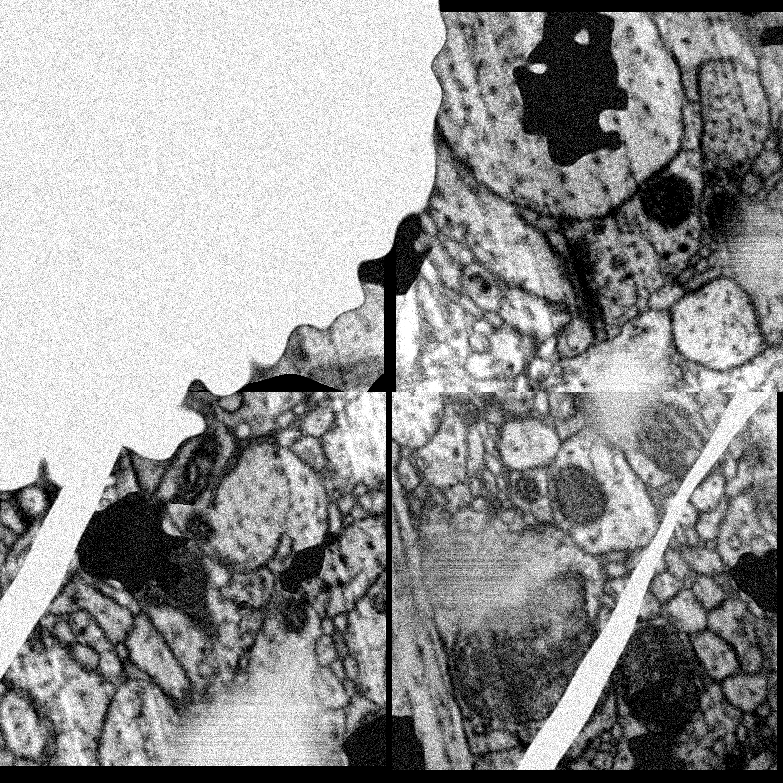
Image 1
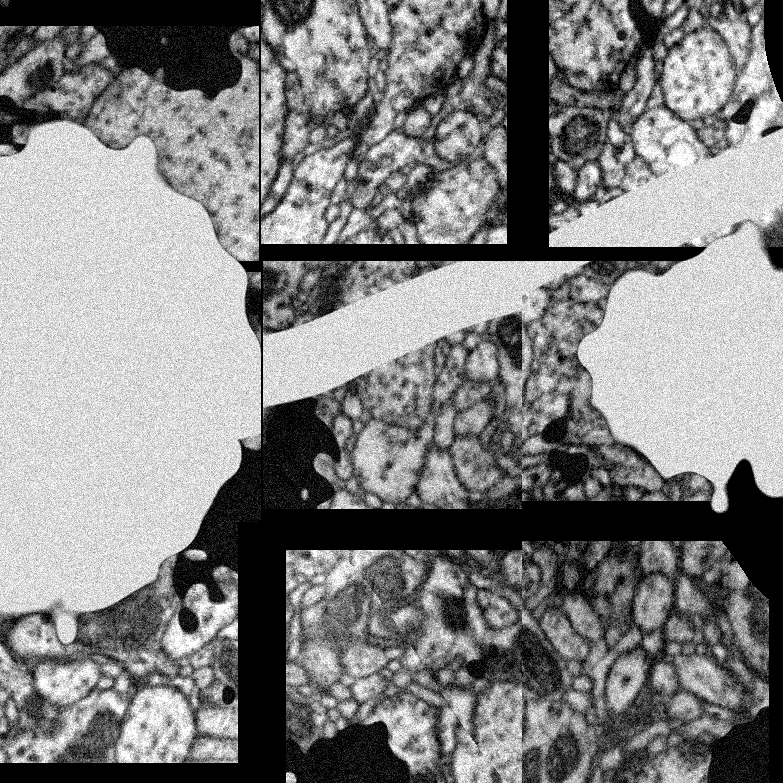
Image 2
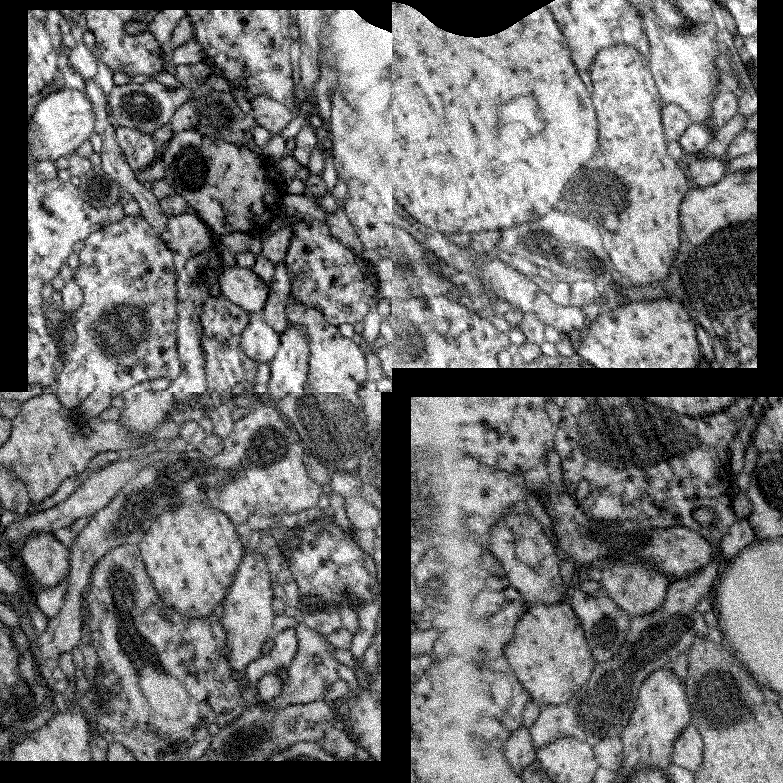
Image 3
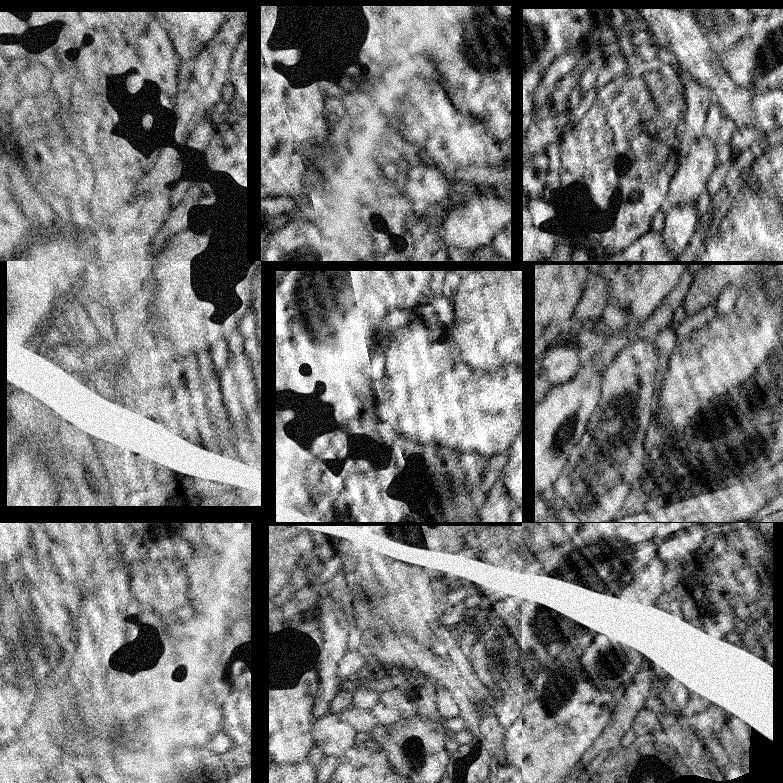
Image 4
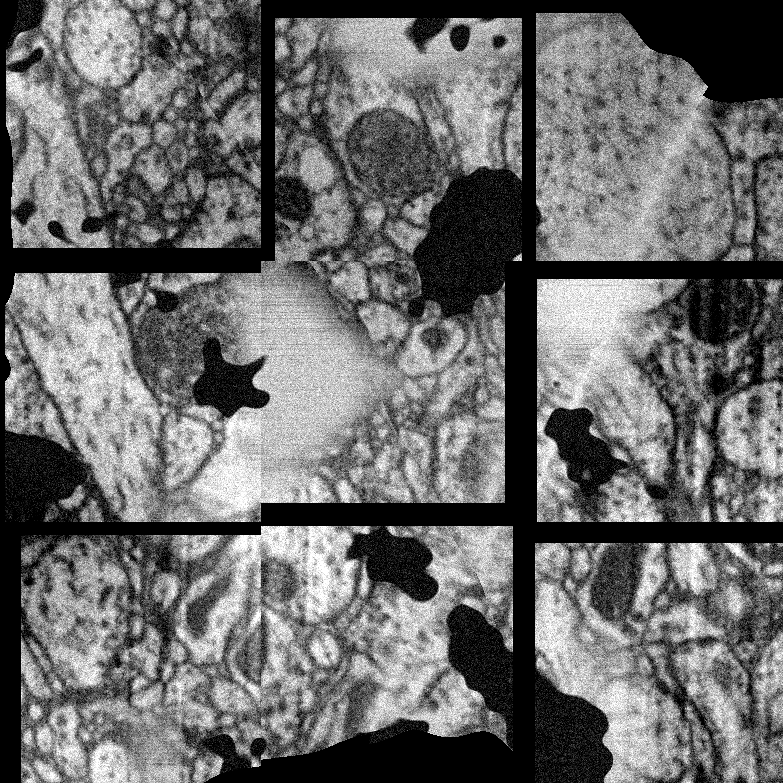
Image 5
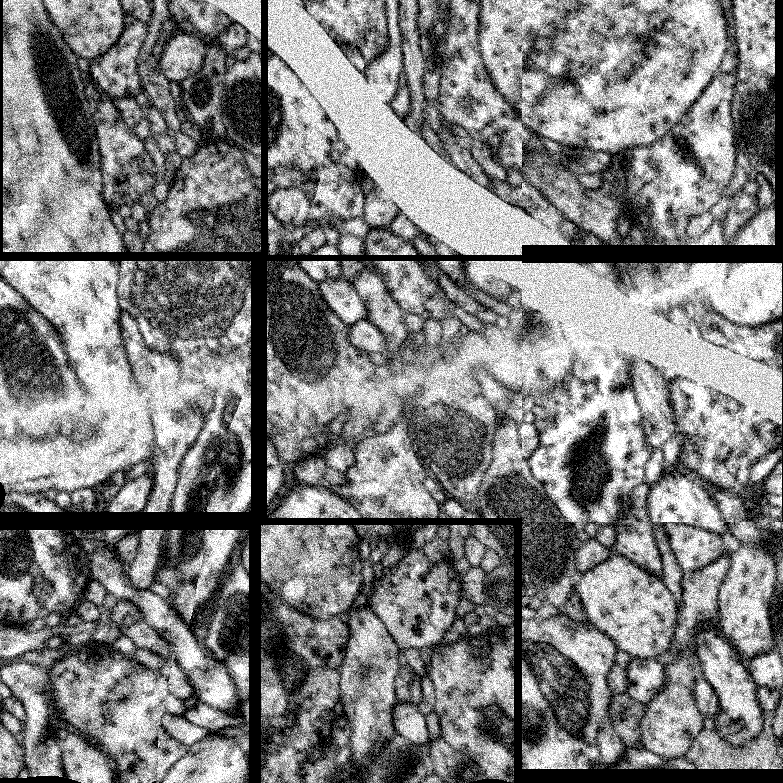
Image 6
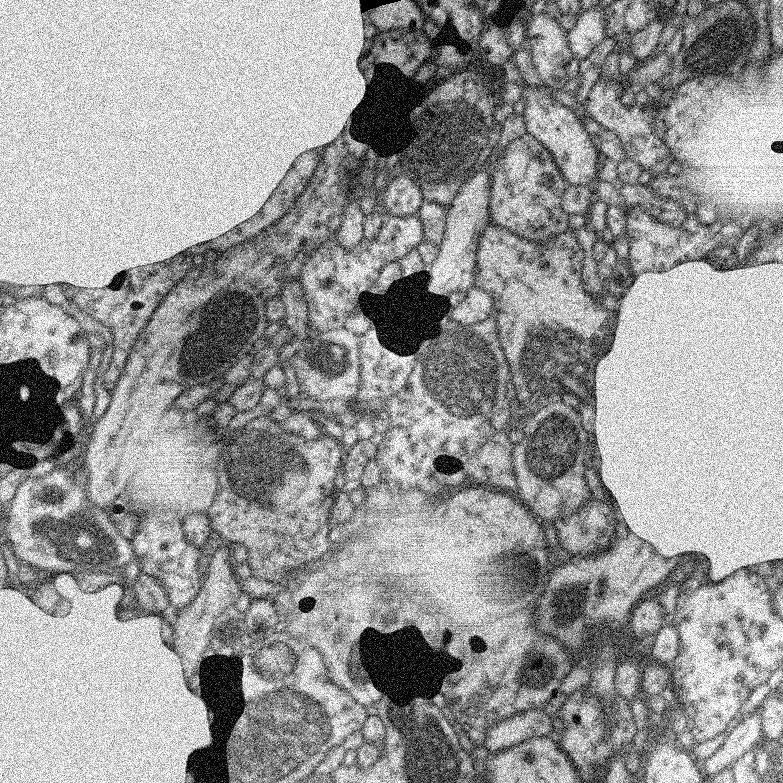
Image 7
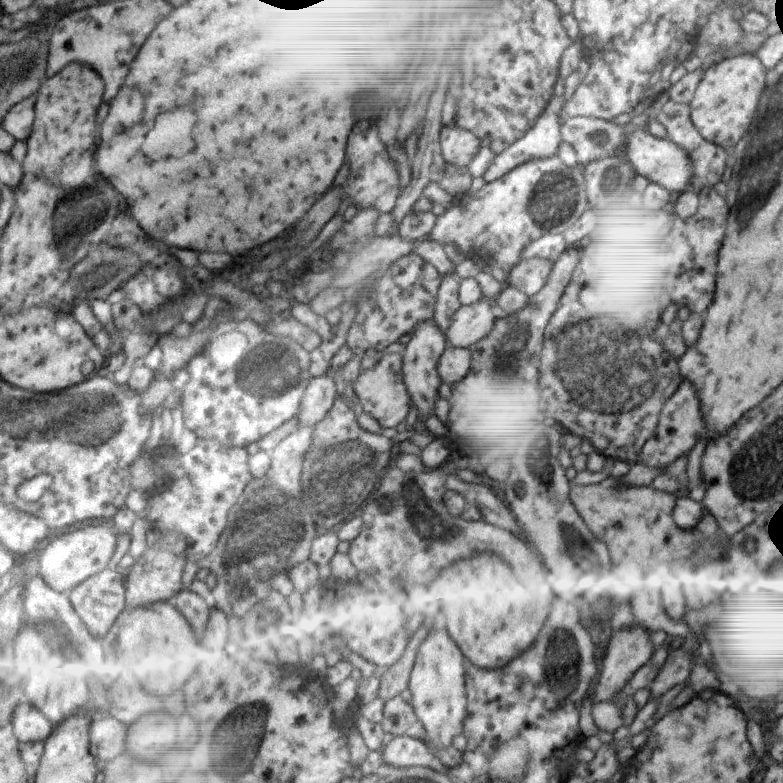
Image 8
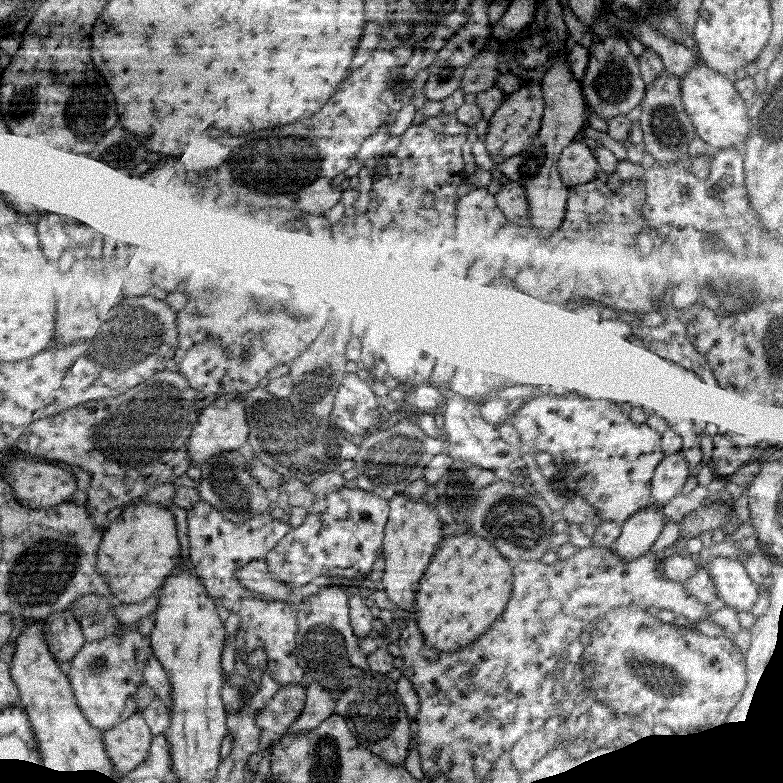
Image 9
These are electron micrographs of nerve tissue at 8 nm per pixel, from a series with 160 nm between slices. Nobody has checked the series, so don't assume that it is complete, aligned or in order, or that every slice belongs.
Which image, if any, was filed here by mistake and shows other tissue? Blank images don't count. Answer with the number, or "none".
4

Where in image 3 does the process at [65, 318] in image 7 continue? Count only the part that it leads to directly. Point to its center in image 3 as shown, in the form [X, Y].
[649, 343]

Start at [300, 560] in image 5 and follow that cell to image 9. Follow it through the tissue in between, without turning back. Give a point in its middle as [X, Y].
[463, 591]

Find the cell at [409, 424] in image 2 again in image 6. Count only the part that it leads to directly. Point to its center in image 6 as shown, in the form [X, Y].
[406, 278]

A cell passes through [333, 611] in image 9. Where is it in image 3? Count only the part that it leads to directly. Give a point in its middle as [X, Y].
[314, 669]

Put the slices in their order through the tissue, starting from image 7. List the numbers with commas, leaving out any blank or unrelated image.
7, 5, 1, 6, 8, 3, 2, 9

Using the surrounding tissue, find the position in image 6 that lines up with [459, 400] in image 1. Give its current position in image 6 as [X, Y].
[138, 10]

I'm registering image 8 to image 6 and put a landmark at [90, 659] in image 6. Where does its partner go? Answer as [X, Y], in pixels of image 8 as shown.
[705, 712]

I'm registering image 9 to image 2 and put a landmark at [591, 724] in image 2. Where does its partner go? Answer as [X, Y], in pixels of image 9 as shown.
[581, 593]

